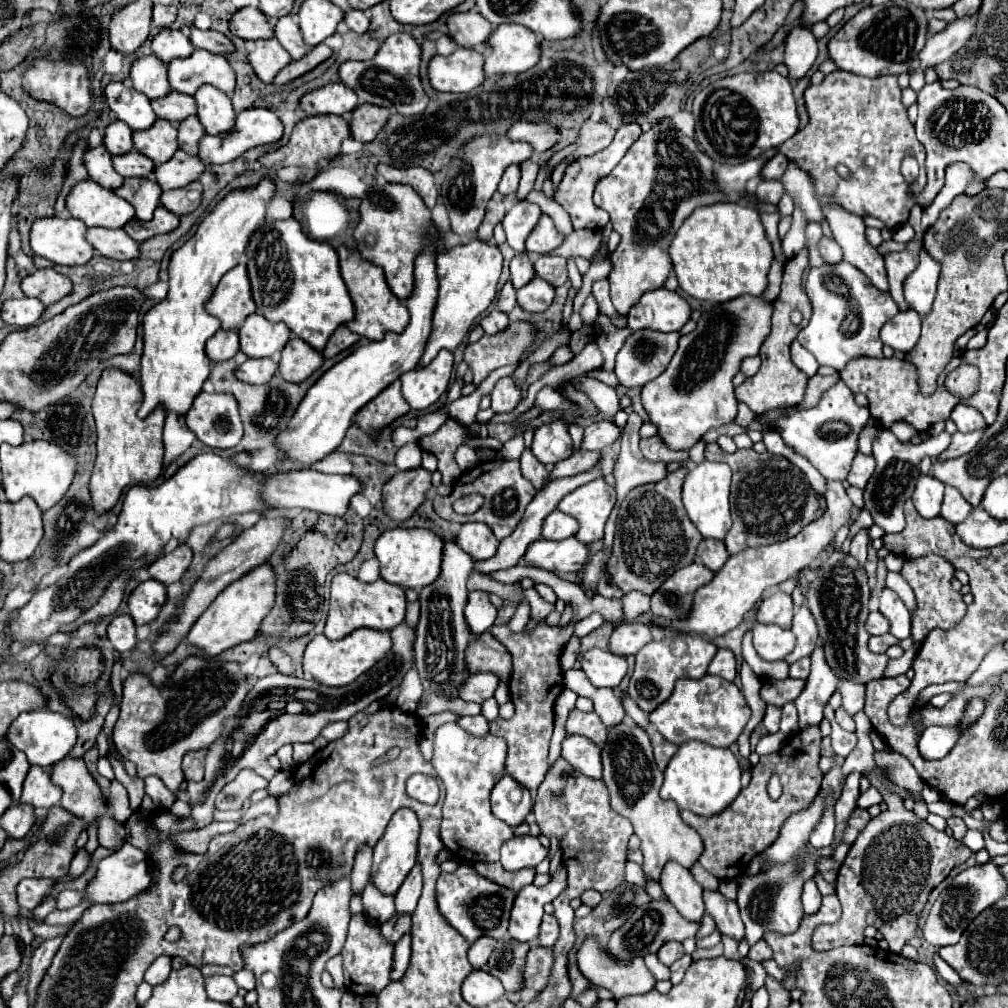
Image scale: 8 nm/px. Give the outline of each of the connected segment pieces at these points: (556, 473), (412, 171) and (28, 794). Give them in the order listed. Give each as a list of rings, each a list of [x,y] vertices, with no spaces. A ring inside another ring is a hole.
[[[576,450],[566,460],[560,460],[558,464],[554,464],[554,470],[550,472],[550,480],[562,478],[562,476],[580,474],[582,470],[586,470],[586,466],[594,466],[594,462],[600,462],[600,454],[598,452],[586,454],[584,450]]]
[[[378,164],[376,172],[380,176],[384,176],[384,180],[388,182],[400,182],[400,184],[410,184],[420,198],[424,200],[424,204],[428,208],[434,208],[436,198],[438,198],[438,188],[434,184],[434,176],[430,170],[422,168],[422,166],[410,166],[410,168],[394,168],[388,164]]]
[[[30,766],[26,776],[20,804],[30,804],[32,808],[52,808],[60,802],[62,790],[50,782],[50,774],[42,766]]]

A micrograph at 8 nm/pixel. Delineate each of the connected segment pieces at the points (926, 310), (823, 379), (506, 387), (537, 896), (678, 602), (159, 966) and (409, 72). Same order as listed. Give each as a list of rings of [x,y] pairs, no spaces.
[[[922,250],[918,268],[904,280],[904,298],[922,318],[926,318],[932,310],[938,276],[940,264],[926,250]]]
[[[816,374],[816,376],[812,376],[810,382],[808,382],[808,388],[806,388],[806,396],[800,402],[800,406],[814,406],[818,402],[820,394],[824,390],[828,390],[830,386],[834,386],[838,380],[840,380],[840,374],[832,374],[832,376],[820,376],[820,374]]]
[[[510,378],[498,380],[490,396],[492,396],[492,406],[490,408],[494,410],[494,414],[512,412],[518,406],[520,398],[522,398],[520,390],[514,386],[514,382]]]
[[[550,882],[544,888],[524,886],[514,900],[510,916],[510,936],[518,942],[536,942],[540,934],[540,922],[544,916],[544,904],[552,902],[560,894],[560,884]]]
[[[692,562],[690,566],[674,572],[654,594],[652,594],[652,614],[678,620],[690,612],[692,596],[696,588],[704,586],[714,578],[714,572],[702,566],[700,562]]]
[[[160,956],[160,958],[156,958],[152,964],[150,964],[150,968],[146,970],[146,974],[144,974],[144,980],[150,984],[150,986],[156,986],[156,984],[162,984],[166,978],[168,978],[168,974],[170,974],[170,956]]]
[[[400,32],[388,36],[372,60],[342,62],[338,74],[340,74],[340,82],[356,92],[360,104],[368,102],[410,116],[410,114],[420,114],[428,106],[428,96],[422,90],[418,70],[420,70],[420,44],[414,40],[412,34]]]

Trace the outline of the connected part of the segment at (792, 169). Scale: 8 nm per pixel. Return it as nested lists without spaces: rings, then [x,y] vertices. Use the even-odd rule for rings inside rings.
[[[794,160],[788,162],[788,168],[786,168],[784,176],[782,176],[782,184],[784,184],[786,192],[788,192],[792,198],[798,198],[798,200],[800,200],[800,206],[802,206],[802,210],[806,212],[808,220],[822,222],[824,214],[822,214],[820,204],[818,204],[818,200],[816,200],[814,182],[810,180],[810,176],[808,176]]]

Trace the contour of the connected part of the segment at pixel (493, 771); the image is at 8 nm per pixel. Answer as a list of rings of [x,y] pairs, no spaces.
[[[442,724],[434,734],[432,766],[446,788],[444,820],[440,826],[440,838],[444,846],[462,860],[500,860],[500,846],[508,842],[514,832],[506,822],[494,818],[488,800],[494,784],[504,776],[504,742],[492,734],[486,738],[470,736],[458,724]]]

